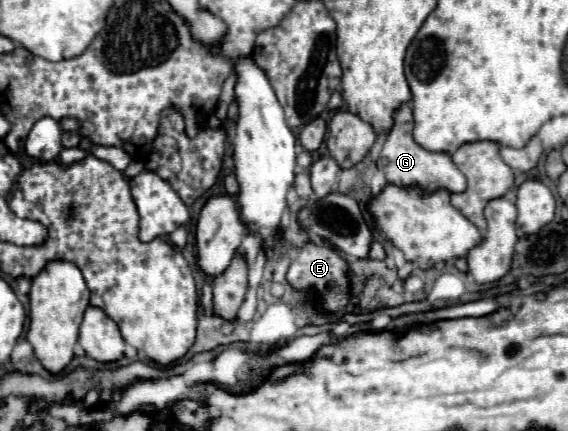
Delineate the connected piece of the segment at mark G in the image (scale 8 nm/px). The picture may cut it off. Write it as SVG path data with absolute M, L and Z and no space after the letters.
M402 103L394 113L394 125L386 137L386 143L378 157L378 169L386 175L388 183L394 185L422 185L428 191L434 189L448 189L450 193L462 193L466 189L466 179L460 173L460 169L452 163L452 157L448 153L432 153L422 149L412 139L412 109L408 103Z

